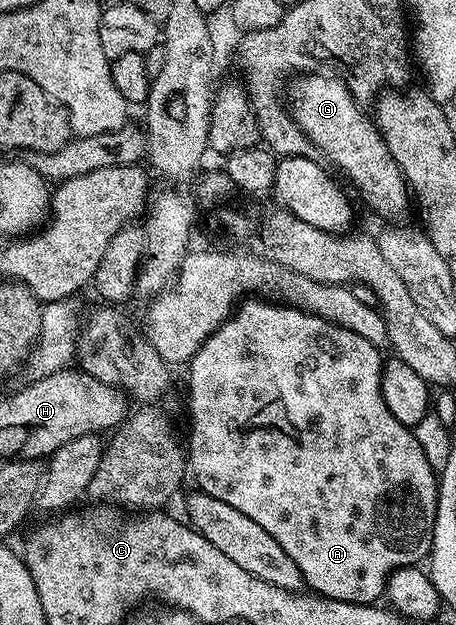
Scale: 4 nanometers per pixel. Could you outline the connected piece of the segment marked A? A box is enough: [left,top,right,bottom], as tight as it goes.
[186,297,439,604]

